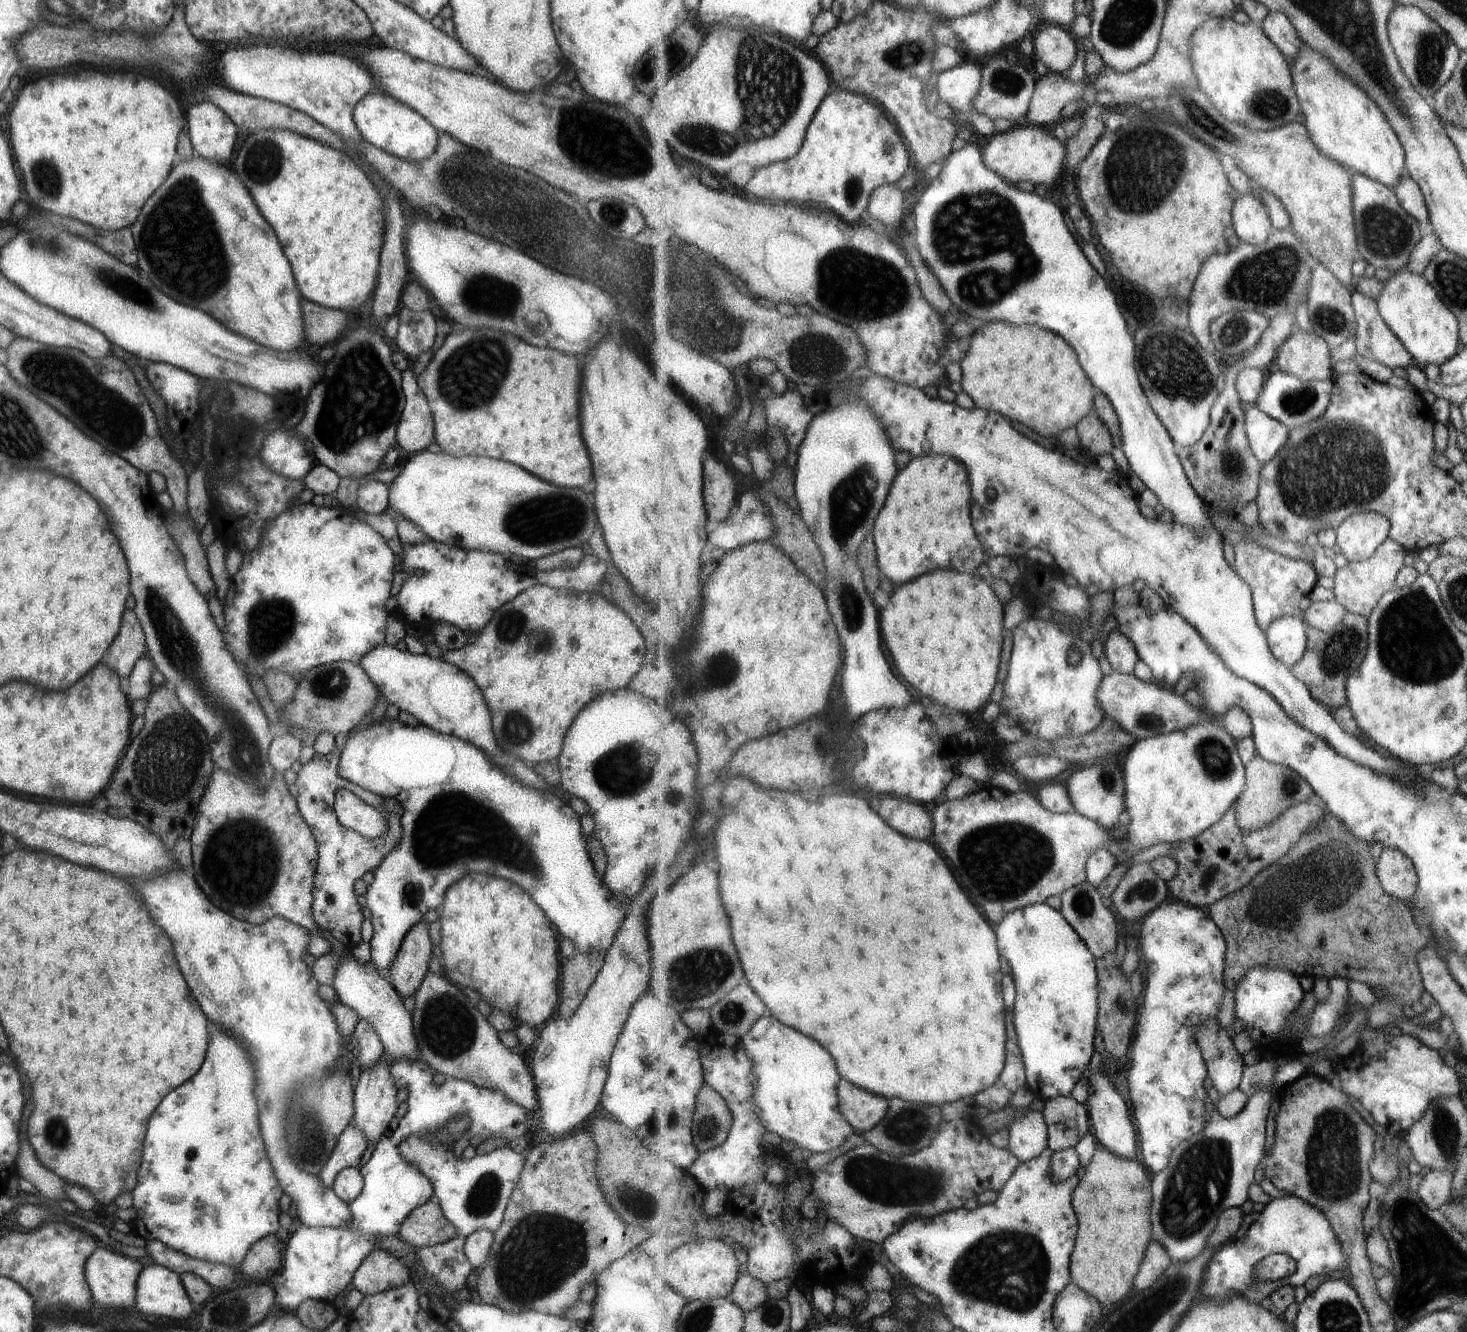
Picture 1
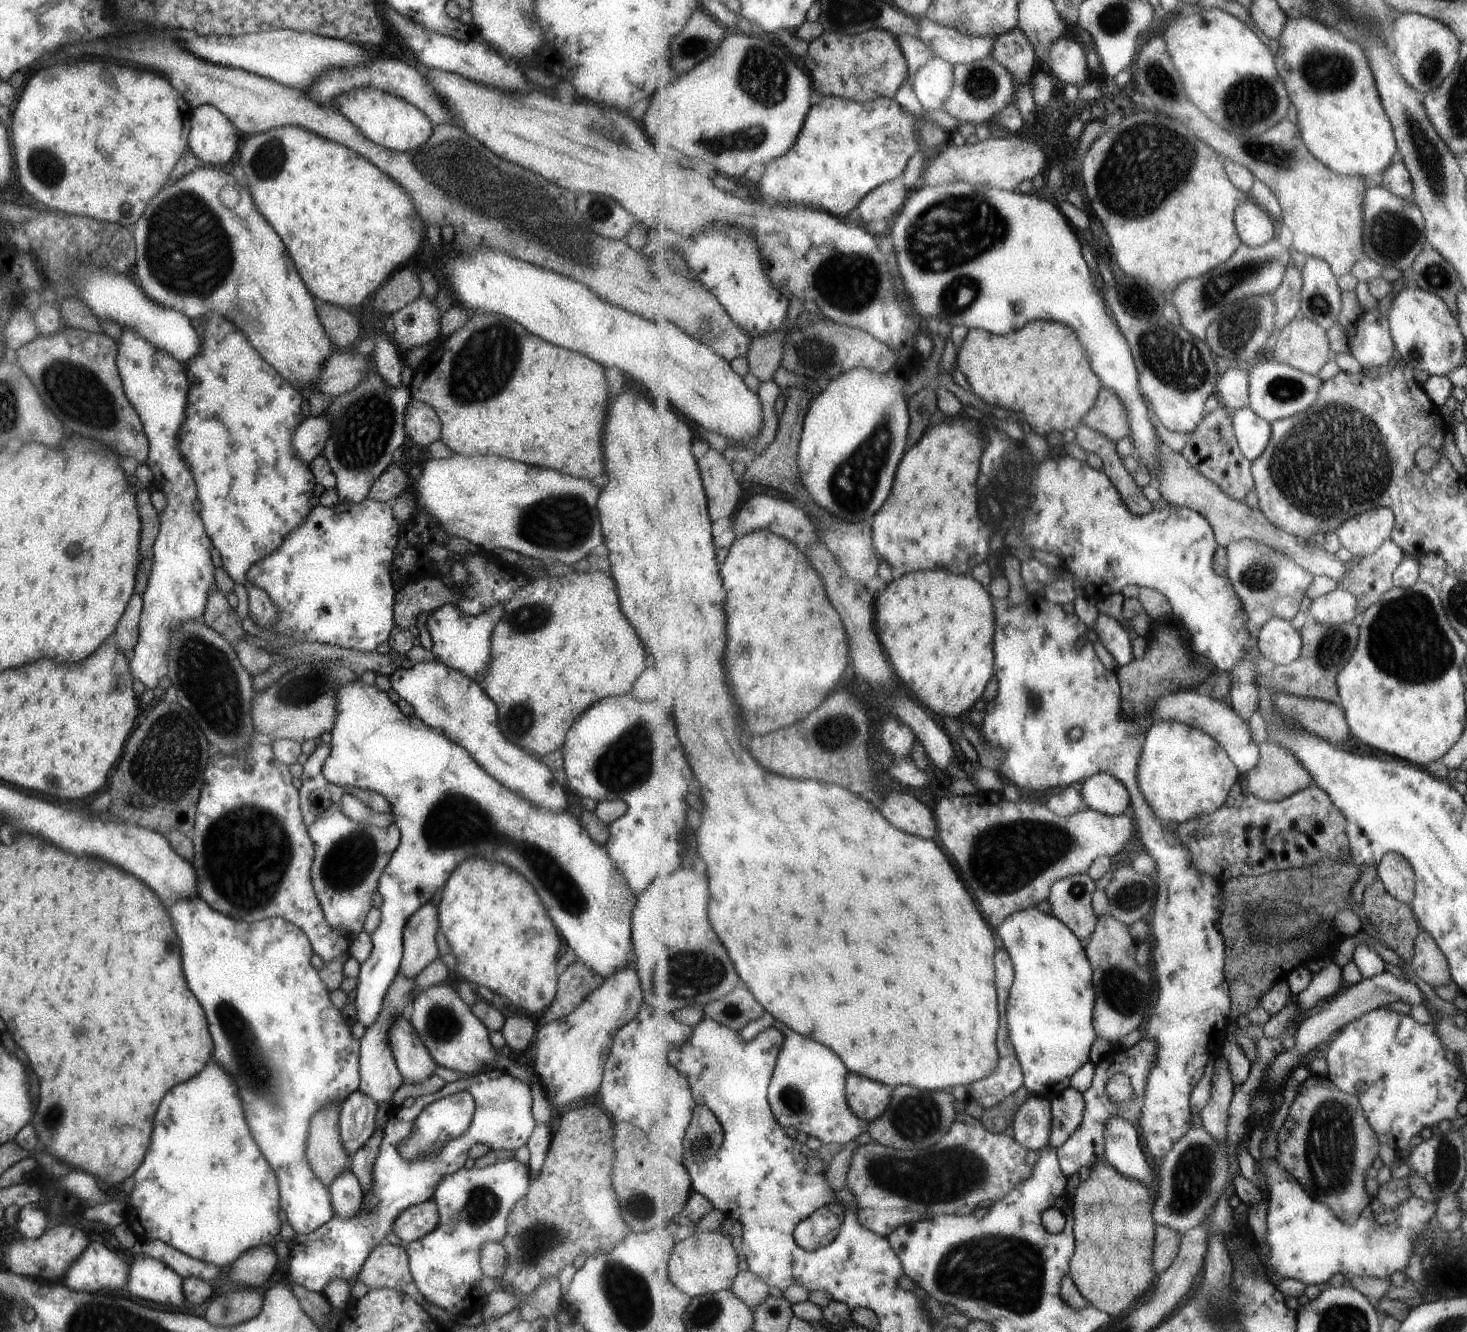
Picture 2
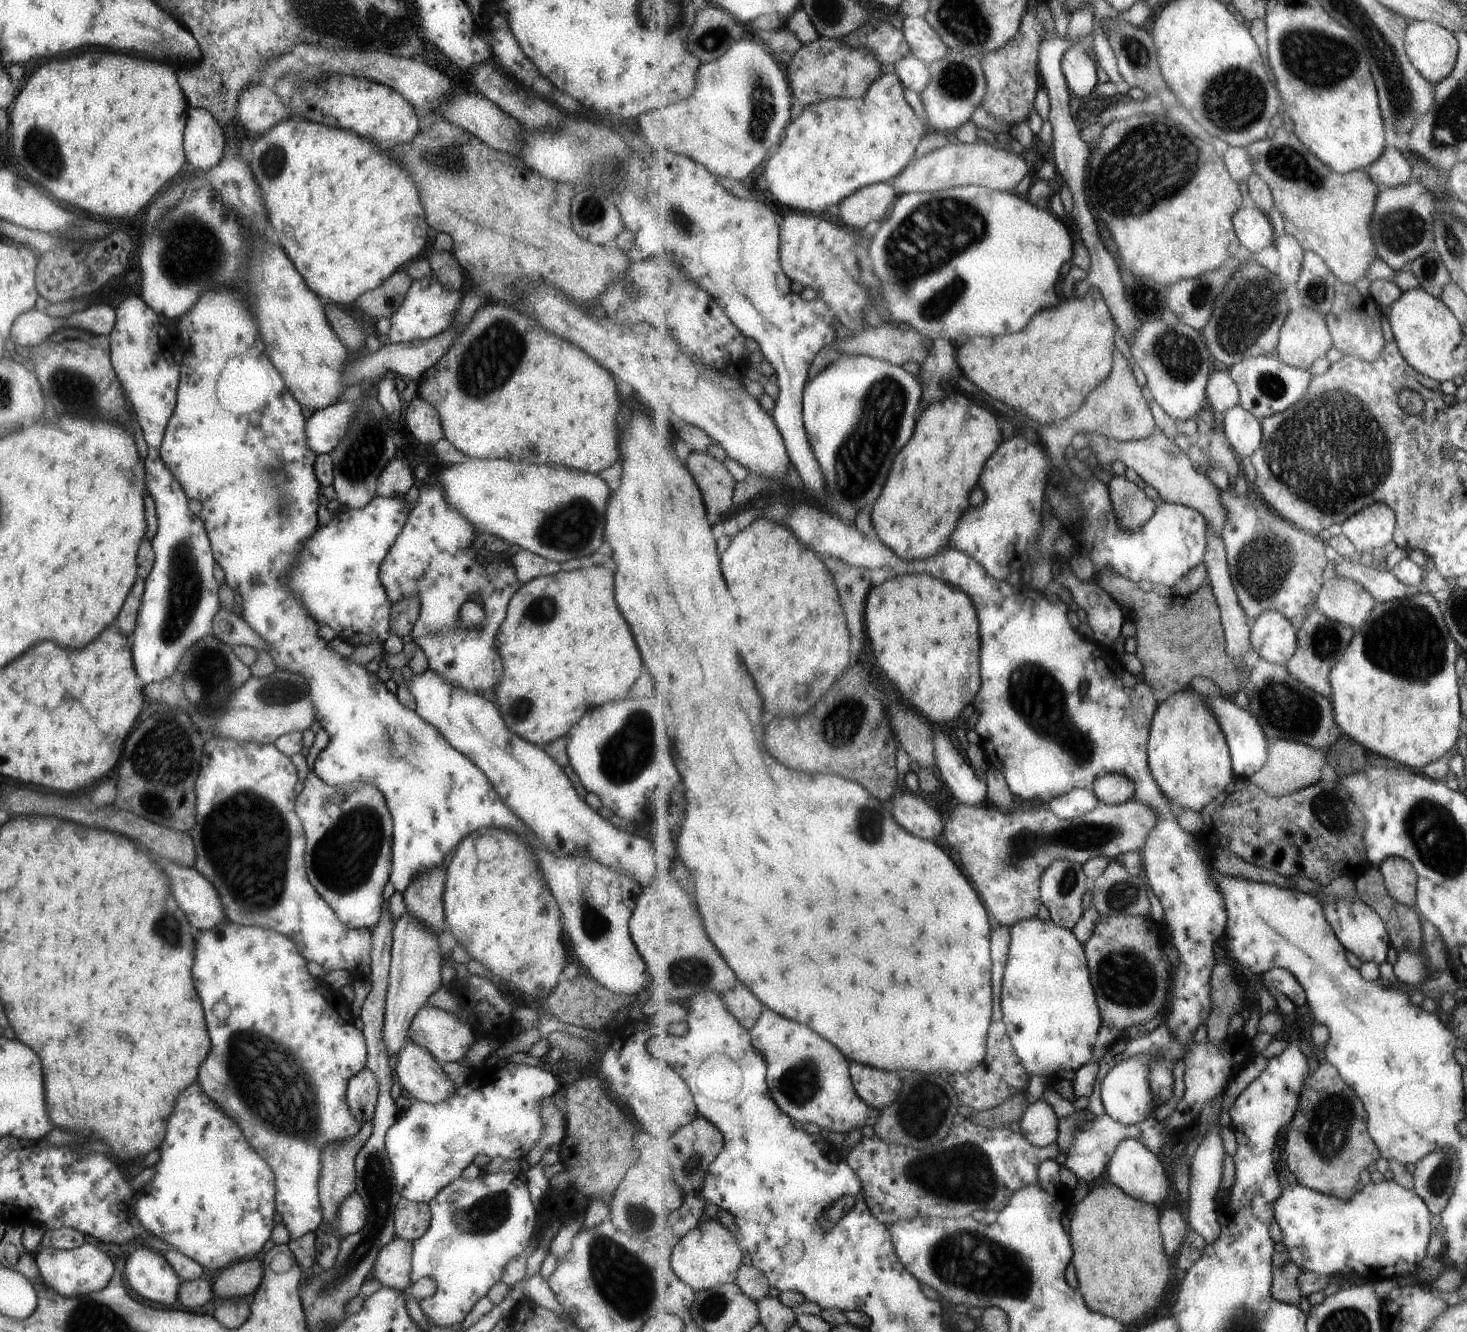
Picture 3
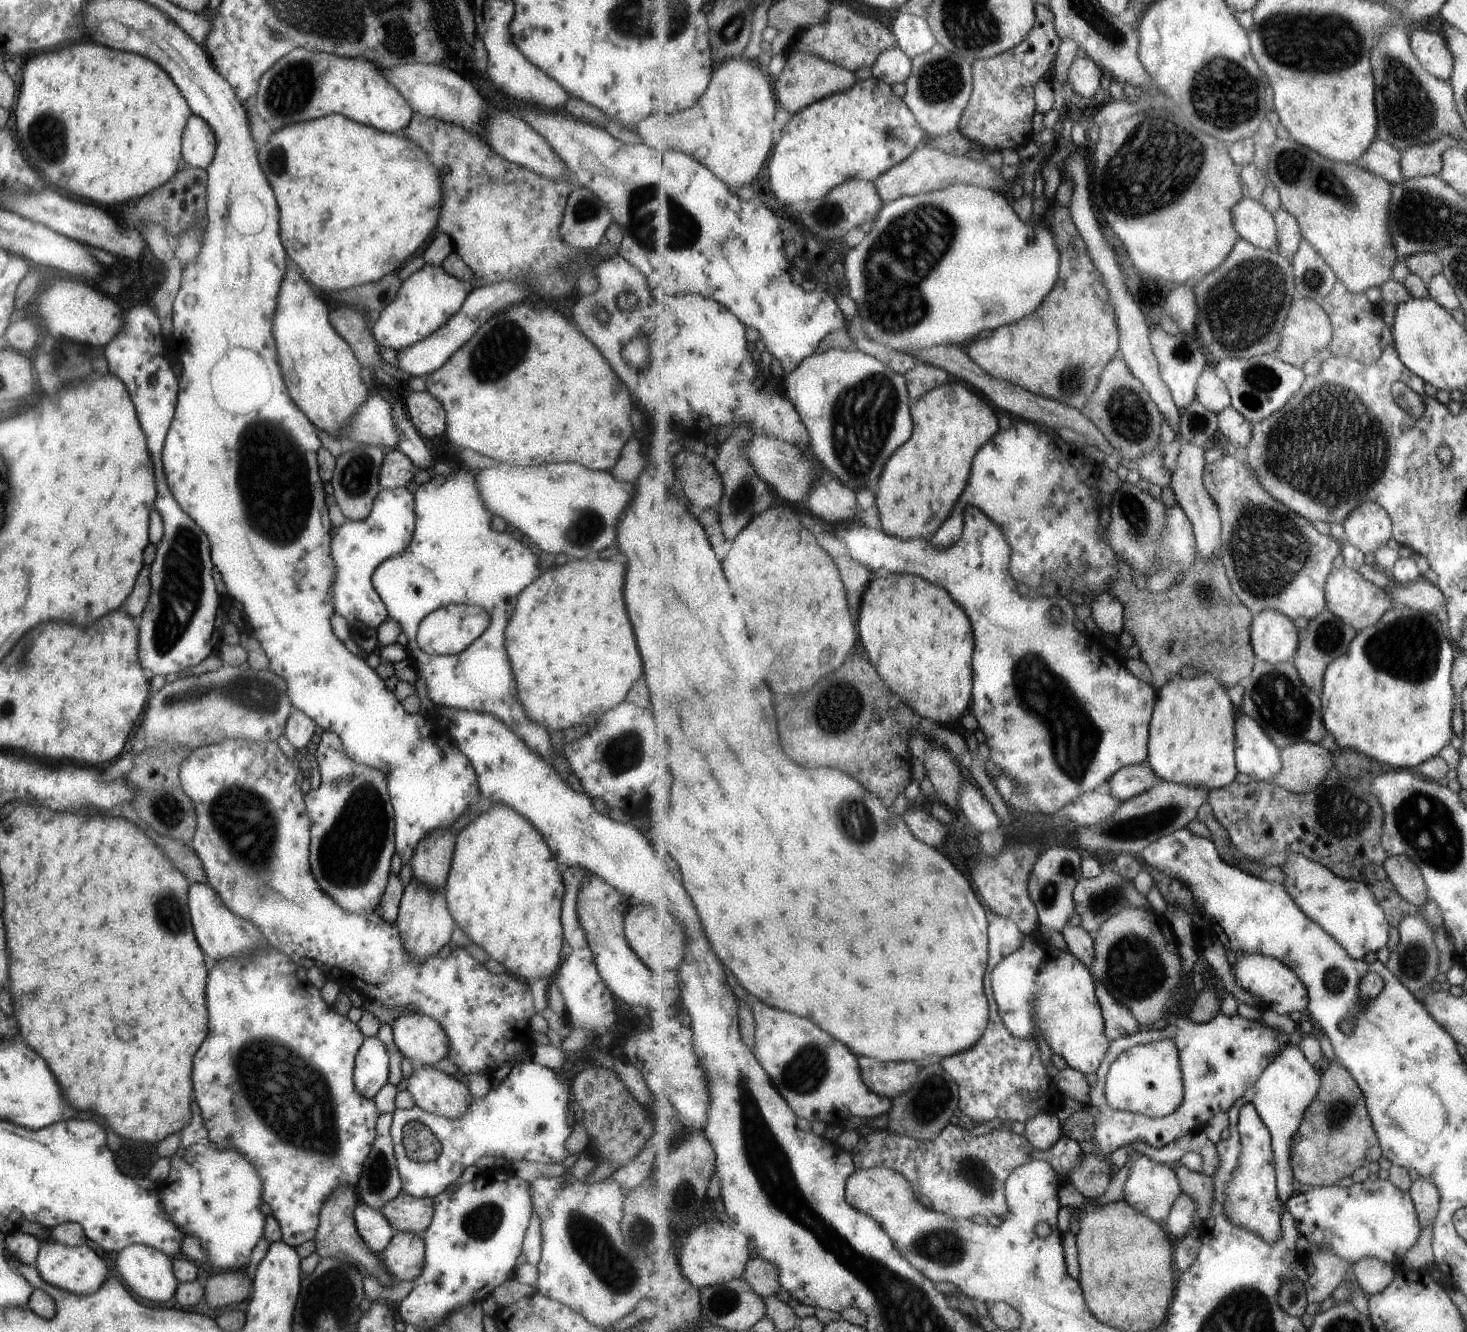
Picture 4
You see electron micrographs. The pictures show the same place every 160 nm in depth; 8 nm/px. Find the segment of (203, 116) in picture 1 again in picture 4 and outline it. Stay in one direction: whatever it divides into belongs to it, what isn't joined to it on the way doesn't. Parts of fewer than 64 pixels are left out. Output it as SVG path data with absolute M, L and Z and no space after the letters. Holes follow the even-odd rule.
M190 114L186 118L180 143L185 165L205 169L211 162L216 140L209 125L199 116Z

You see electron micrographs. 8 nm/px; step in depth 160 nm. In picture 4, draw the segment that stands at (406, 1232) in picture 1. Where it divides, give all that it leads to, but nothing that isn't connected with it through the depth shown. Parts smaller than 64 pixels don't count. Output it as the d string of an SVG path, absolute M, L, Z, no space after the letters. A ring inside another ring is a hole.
M401 1190L379 1210L396 1232L412 1233L421 1232L429 1226L433 1211L429 1197L414 1197Z

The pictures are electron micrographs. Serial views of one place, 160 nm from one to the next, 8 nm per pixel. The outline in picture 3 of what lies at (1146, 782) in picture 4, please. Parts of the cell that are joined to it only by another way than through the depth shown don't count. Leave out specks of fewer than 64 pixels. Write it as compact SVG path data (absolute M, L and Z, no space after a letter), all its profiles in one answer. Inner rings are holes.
M1110 773L1094 784L1093 790L1103 803L1120 805L1136 796L1136 784L1130 777L1121 773Z

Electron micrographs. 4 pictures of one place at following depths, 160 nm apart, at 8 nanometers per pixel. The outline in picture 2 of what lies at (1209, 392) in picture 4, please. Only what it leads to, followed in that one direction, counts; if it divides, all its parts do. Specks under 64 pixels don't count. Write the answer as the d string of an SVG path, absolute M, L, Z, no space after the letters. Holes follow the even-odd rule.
M1248 365L1228 369L1216 387L1218 388L1216 394L1220 405L1226 405L1231 412L1250 406Z

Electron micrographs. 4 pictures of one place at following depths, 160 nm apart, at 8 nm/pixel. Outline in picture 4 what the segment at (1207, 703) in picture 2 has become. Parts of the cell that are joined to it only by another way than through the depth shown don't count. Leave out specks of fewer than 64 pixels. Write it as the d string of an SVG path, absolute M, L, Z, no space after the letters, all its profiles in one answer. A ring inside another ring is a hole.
M1238 712L1236 763L1240 773L1271 783L1283 770L1282 753L1275 741L1253 718Z

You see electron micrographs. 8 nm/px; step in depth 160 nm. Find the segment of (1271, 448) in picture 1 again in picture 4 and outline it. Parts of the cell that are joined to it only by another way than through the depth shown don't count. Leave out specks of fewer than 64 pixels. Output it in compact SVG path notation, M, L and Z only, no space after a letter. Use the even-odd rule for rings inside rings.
M1233 406L1219 414L1219 438L1245 448L1247 451L1253 444L1254 425Z

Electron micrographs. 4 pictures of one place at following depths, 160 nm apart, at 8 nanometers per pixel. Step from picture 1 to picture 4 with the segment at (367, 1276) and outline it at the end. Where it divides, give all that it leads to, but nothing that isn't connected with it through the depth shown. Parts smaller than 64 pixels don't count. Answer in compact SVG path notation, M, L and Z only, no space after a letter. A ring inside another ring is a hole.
M397 1231L379 1254L388 1275L396 1282L412 1280L423 1266L424 1240L417 1233Z

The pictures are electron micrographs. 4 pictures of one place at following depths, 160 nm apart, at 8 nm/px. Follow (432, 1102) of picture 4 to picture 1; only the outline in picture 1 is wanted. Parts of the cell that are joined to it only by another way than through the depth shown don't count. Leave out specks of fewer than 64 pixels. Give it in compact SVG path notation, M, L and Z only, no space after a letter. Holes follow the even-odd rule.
M346 950L331 987L337 993L341 1004L351 1007L359 1019L368 1020L379 1037L385 1054L410 1061L419 1058L420 1049L412 1033L411 1014L403 1007L401 996L392 987L386 975L379 974L374 965L370 962L359 962Z

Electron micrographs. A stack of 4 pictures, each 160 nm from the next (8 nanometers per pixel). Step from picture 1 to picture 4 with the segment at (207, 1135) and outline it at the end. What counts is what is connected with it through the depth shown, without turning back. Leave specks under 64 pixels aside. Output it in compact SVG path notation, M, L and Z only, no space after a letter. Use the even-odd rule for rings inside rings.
M192 1100L189 1122L180 1128L177 1152L170 1158L170 1171L162 1184L160 1203L168 1219L185 1235L200 1240L207 1260L219 1270L245 1270L251 1250L262 1236L264 1215L259 1211L261 1180L253 1166L235 1154L211 1146L199 1107Z

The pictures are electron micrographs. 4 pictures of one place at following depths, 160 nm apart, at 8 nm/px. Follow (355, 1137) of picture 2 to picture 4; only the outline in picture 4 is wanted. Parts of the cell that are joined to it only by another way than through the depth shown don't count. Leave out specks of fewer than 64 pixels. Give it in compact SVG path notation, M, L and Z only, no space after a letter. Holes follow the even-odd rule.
M376 1035L365 1037L359 1045L352 1077L358 1093L368 1099L387 1082L387 1049Z

